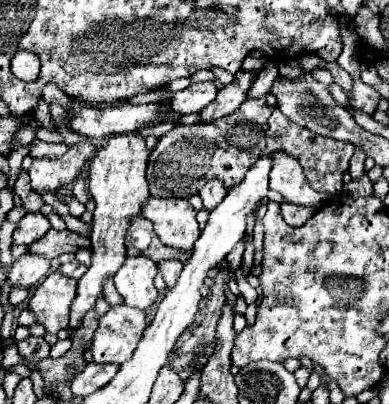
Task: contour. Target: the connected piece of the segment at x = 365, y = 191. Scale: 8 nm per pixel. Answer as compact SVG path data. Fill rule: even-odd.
M365 173L363 177L353 179L351 183L347 183L345 189L347 189L347 193L353 195L353 197L371 197L371 195L373 195L373 183L371 183L371 179L367 177L367 173Z

